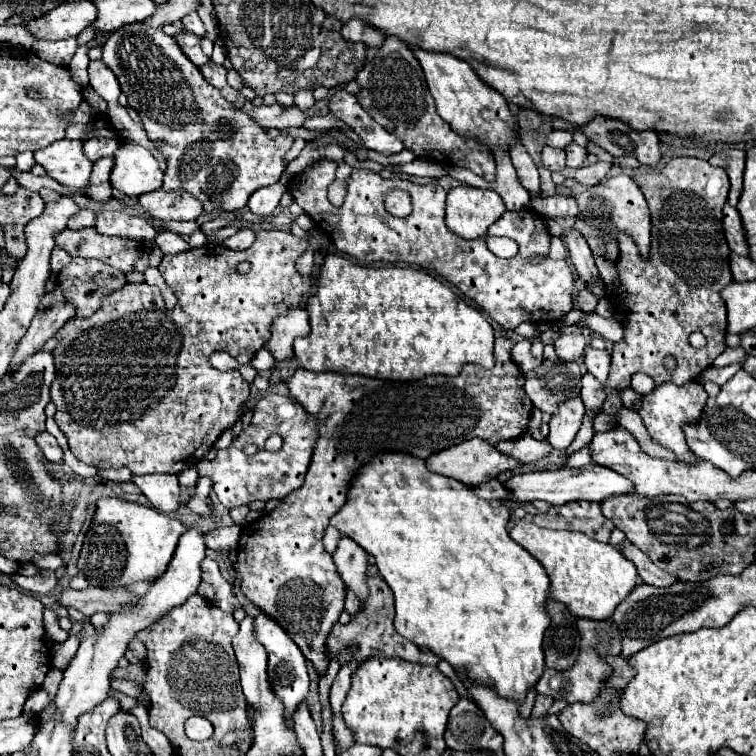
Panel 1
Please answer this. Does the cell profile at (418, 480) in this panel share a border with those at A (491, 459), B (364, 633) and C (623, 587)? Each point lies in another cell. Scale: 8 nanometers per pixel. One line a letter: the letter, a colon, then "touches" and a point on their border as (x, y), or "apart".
A: touches (444, 475)
B: touches (394, 614)
C: touches (532, 556)

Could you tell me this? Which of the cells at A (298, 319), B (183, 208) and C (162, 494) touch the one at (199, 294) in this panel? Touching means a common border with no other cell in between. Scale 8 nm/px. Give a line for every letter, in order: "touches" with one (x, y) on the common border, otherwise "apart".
A: touches (276, 317)
B: apart
C: touches (154, 472)

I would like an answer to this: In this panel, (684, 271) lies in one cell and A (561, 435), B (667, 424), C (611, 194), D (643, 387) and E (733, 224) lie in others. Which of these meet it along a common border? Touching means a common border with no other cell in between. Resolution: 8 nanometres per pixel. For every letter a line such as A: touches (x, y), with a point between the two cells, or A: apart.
A: touches (578, 430)
B: touches (676, 384)
C: touches (649, 223)
D: touches (646, 374)
E: touches (724, 229)

